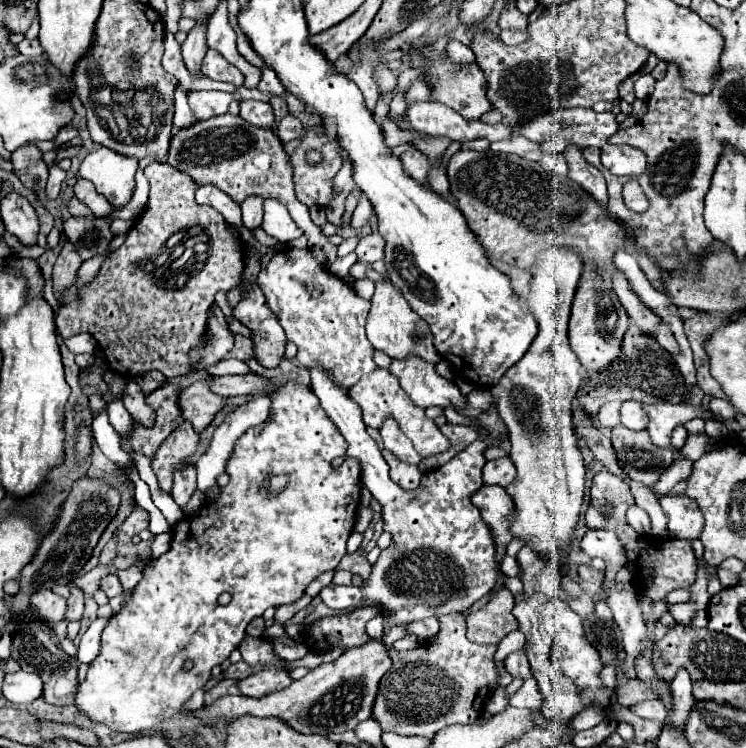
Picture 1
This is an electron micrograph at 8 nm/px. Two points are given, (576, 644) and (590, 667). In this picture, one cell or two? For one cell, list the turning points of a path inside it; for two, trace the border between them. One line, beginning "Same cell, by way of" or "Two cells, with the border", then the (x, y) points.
Same cell, by way of (586, 653)

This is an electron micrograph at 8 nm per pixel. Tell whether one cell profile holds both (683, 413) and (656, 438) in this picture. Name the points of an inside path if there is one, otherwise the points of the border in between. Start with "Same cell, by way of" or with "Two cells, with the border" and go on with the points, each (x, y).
Same cell, by way of (668, 424)

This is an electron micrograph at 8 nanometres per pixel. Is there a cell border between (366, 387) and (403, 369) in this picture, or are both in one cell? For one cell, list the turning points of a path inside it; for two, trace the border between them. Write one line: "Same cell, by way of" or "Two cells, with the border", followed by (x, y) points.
Two cells, with the border (376, 367), (390, 370), (390, 373), (398, 378), (399, 386), (407, 393), (407, 396), (417, 406), (426, 408)

